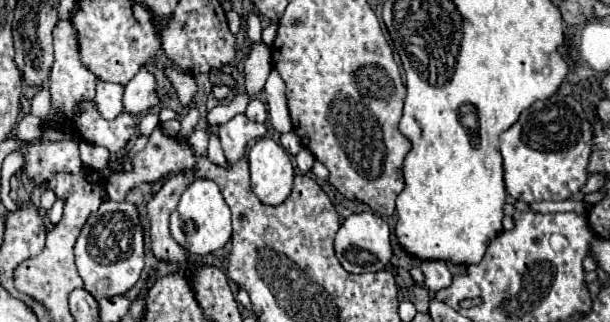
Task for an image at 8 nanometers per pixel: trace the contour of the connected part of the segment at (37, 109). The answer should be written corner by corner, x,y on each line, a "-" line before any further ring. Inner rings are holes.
41,87
33,97
31,115
39,117
39,119
45,119
49,115
49,107
51,107
51,93
49,93
47,87

